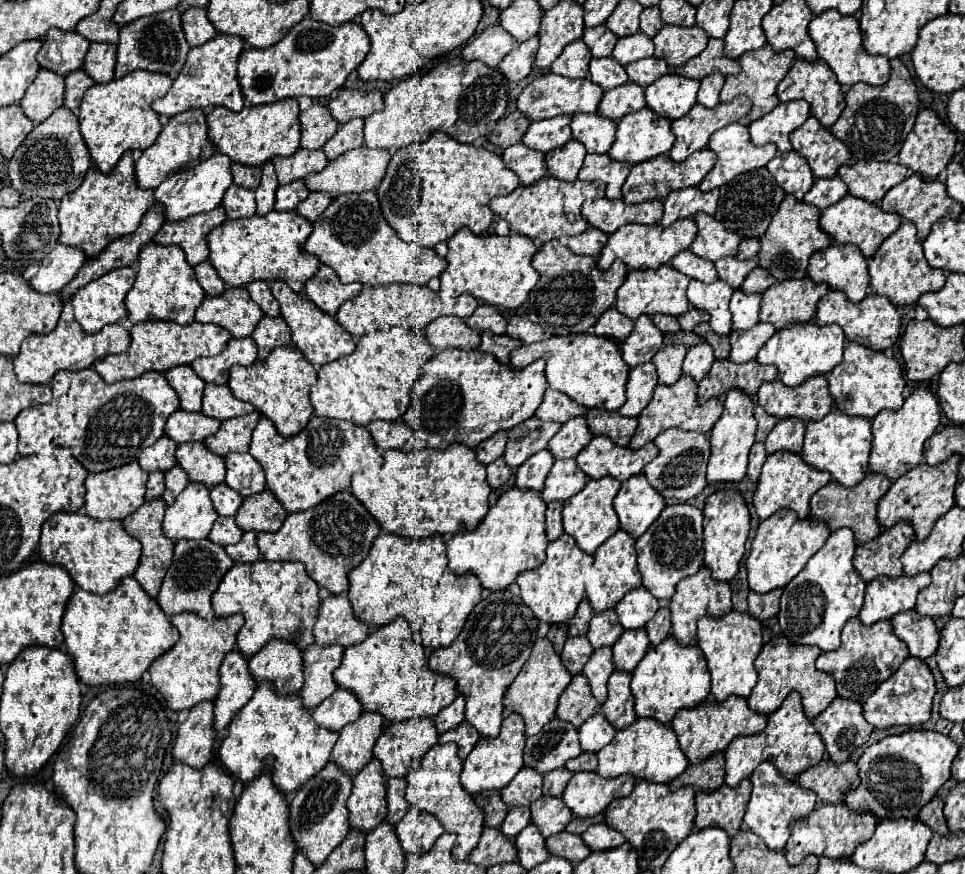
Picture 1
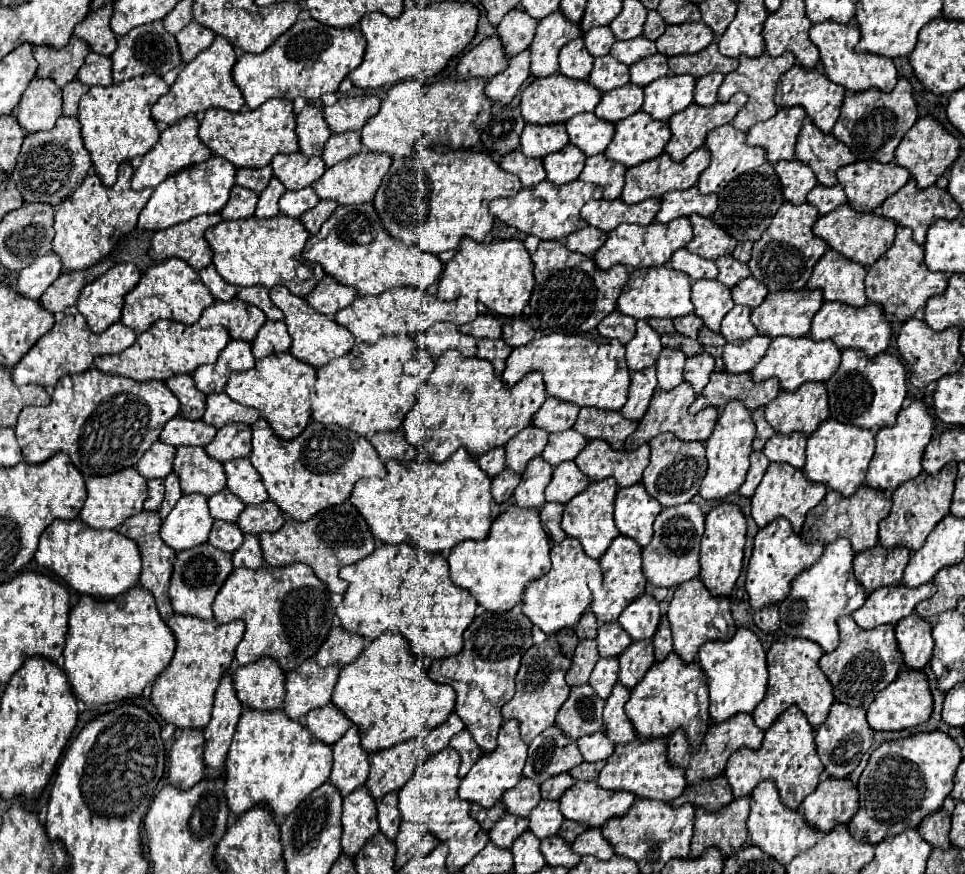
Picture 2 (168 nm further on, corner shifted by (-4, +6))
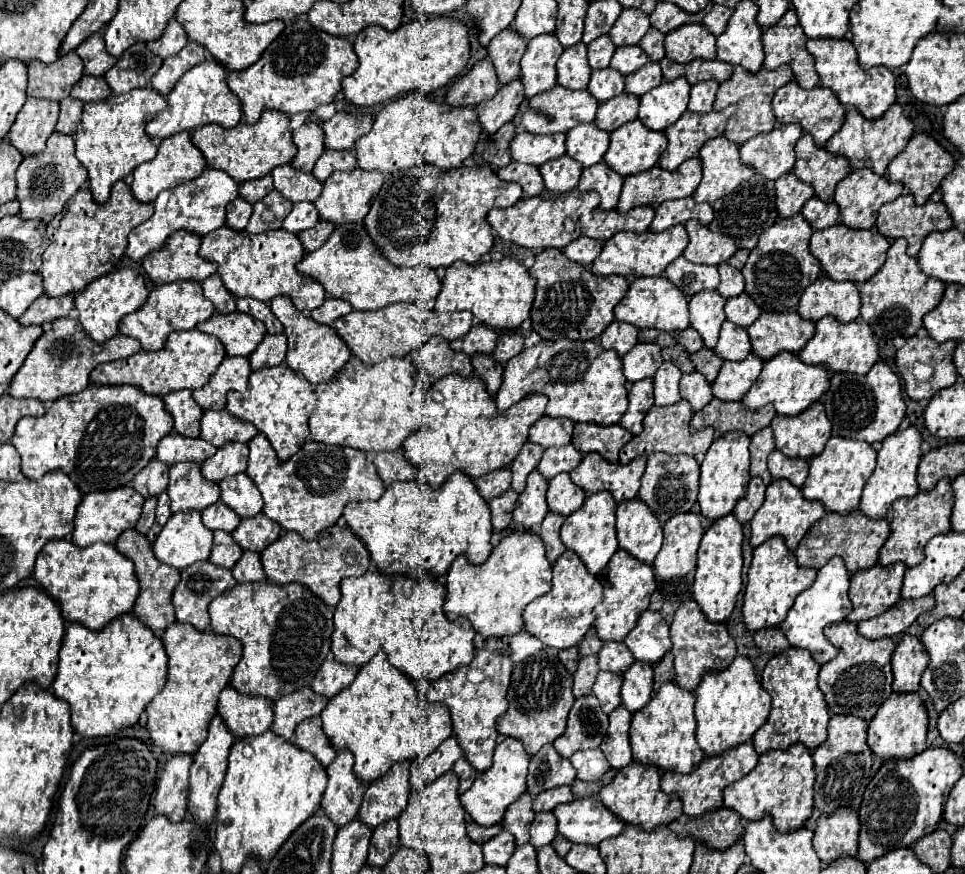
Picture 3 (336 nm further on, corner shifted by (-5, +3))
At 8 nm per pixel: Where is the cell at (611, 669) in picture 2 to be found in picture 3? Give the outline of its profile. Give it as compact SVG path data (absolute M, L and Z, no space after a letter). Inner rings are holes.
M599 671L597 681L593 685L593 695L601 701L601 709L607 715L621 705L619 691L621 691L621 675L611 675L607 671Z

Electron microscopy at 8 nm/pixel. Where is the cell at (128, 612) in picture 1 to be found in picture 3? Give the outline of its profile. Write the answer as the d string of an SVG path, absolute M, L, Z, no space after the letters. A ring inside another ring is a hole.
M121 615L115 621L111 621L103 631L89 631L87 627L69 623L59 651L59 671L53 681L53 695L69 703L71 725L75 733L87 739L107 737L119 733L121 729L133 727L139 721L147 703L163 689L165 675L167 653L163 643L149 631L149 627L141 625L141 621L135 619L135 615Z

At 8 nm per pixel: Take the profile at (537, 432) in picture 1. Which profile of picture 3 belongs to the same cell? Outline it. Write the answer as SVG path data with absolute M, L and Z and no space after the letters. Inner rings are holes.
M529 441L523 445L523 449L519 451L519 455L511 463L511 475L513 475L511 489L513 491L521 493L525 489L525 479L527 479L527 475L531 471L537 469L541 455L543 455L543 447L535 445L535 443L529 443Z

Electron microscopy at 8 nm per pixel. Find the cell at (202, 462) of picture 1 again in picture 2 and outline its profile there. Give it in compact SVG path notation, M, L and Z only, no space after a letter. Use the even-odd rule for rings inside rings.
M180 446L174 460L174 472L180 478L182 492L200 492L212 496L226 488L224 464L210 458L202 446Z

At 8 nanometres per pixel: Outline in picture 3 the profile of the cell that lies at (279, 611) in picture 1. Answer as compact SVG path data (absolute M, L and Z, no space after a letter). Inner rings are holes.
M269 581L263 583L243 583L235 585L227 595L219 595L209 607L211 631L217 635L229 635L241 641L243 657L235 667L231 687L243 695L267 697L271 701L281 699L301 687L307 687L321 663L329 657L331 651L331 633L333 633L333 607L327 607L311 591L299 583L275 585Z

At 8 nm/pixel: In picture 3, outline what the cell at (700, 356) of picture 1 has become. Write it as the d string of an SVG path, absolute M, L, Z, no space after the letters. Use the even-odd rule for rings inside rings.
M697 371L685 373L681 377L681 397L691 403L693 411L701 411L705 405L711 403L711 385L705 381L705 377Z

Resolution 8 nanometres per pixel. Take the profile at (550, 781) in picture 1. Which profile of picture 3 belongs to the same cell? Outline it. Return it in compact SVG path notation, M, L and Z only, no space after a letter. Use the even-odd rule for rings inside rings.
M555 787L551 791L543 791L533 799L535 813L539 811L553 811L553 807L561 803L571 803L575 797L571 793L571 787Z

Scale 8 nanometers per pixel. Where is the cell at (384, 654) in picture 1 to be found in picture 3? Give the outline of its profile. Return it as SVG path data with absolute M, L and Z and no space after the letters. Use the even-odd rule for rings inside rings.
M383 653L365 663L351 687L327 703L321 719L331 745L339 751L347 749L353 753L353 771L357 779L367 785L381 779L395 763L427 759L453 735L447 711L443 711L443 707L427 707L417 695L413 681L387 663Z

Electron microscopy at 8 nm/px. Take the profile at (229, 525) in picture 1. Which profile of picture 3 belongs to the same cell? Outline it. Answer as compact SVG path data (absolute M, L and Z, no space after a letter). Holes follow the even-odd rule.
M215 531L215 543L213 543L213 551L209 557L213 565L233 569L233 565L239 561L241 555L243 551L239 549L239 545L233 541L231 535L227 535L225 531Z

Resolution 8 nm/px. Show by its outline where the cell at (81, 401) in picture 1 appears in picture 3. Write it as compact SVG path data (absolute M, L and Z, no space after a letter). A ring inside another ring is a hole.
M127 385L119 387L95 387L65 395L63 399L57 399L51 409L39 417L39 419L21 419L17 423L15 435L11 439L13 447L21 455L21 473L37 481L45 473L63 469L69 479L77 485L77 489L87 495L93 491L111 491L117 487L127 485L157 453L157 443L171 433L171 415L163 411L163 399L161 397L147 397L143 391Z

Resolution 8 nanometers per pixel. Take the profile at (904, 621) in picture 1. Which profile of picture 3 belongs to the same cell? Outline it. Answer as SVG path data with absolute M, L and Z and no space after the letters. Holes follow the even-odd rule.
M903 635L893 653L891 667L895 693L915 693L919 689L923 667L927 667L927 653L917 637Z

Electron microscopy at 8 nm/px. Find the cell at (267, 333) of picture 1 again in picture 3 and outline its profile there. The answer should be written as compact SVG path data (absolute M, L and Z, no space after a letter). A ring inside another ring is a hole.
M283 333L279 335L265 335L265 339L259 343L259 347L249 355L251 369L263 369L263 367L275 367L285 361L287 351L287 337Z

